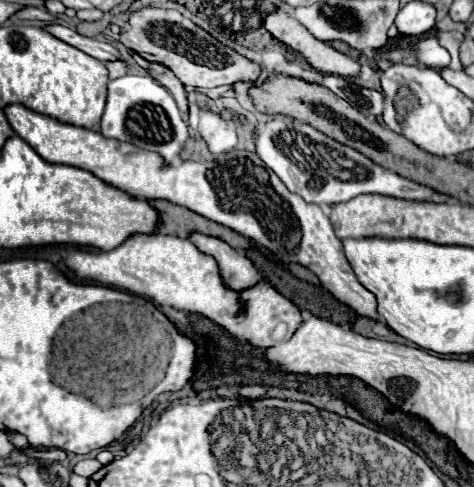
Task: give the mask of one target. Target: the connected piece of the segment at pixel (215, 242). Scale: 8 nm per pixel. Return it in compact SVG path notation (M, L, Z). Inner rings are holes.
M192 233L190 241L204 253L212 255L218 265L220 265L220 273L224 277L224 283L236 291L242 291L246 287L252 287L254 283L260 281L260 273L256 271L256 267L252 265L252 261L242 253L232 249L230 245L226 245L224 241L216 239L216 237L208 237L208 235L200 235L200 233Z

